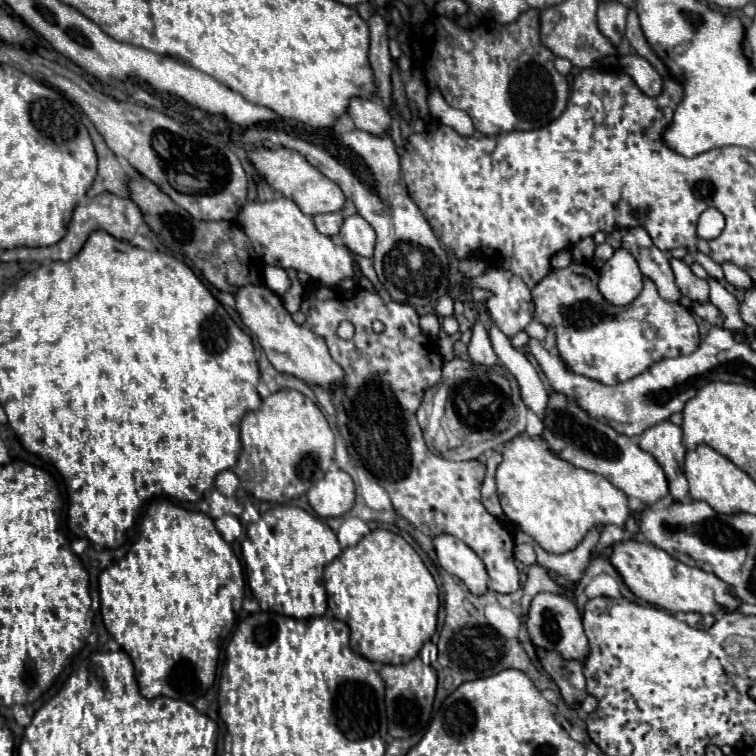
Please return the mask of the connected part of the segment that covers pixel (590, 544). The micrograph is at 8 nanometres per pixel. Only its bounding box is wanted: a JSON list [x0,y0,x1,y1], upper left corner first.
[536,525,602,583]

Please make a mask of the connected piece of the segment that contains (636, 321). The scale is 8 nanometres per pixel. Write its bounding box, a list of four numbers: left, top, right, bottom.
[532,261,700,385]

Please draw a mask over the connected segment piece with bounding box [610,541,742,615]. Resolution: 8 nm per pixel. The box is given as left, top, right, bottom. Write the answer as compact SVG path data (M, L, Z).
M622 541L616 543L612 547L612 555L610 555L612 565L618 569L618 573L622 575L624 583L630 587L630 591L660 607L666 609L670 613L678 613L678 611L694 611L694 613L710 613L710 615L718 615L724 611L736 611L742 601L734 595L734 589L730 585L726 585L724 581L720 581L720 577L716 577L714 573L706 573L698 567L688 567L680 561L676 561L674 557L668 557L668 553L664 553L662 549L658 549L656 545L650 543L640 543L640 541Z

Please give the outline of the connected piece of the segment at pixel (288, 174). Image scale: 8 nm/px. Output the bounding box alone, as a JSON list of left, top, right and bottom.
[248,147,346,215]

